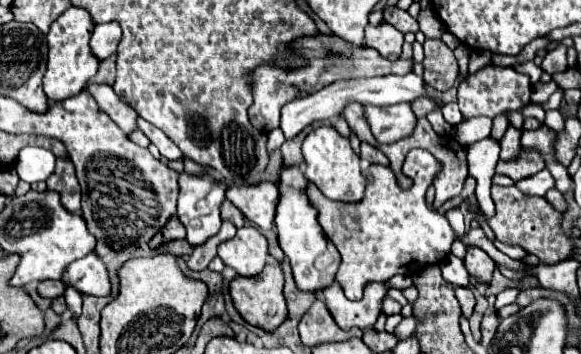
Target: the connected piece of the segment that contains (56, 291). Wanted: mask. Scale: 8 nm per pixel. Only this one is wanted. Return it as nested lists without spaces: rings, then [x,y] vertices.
[[[40,281],[36,291],[38,291],[40,297],[46,297],[46,299],[54,299],[54,297],[64,295],[64,289],[62,289],[60,281]]]

